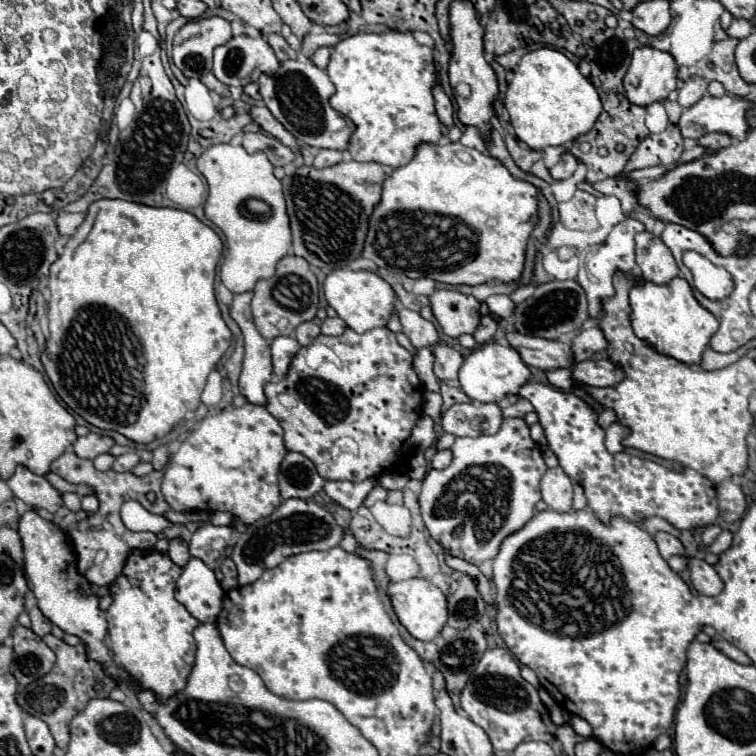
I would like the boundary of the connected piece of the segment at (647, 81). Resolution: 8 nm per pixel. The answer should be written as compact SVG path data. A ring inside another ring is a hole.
M638 47L624 75L628 101L642 107L656 101L666 101L670 91L676 89L676 73L678 65L670 53L654 47Z

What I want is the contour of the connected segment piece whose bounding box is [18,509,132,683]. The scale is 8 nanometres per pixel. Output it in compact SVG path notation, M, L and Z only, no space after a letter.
M34 509L26 511L20 517L18 531L22 537L22 547L24 547L24 573L28 583L32 583L32 591L38 599L40 611L64 633L78 635L82 643L86 643L90 657L98 657L98 661L106 665L106 673L110 673L118 681L132 683L130 675L112 661L112 655L108 653L104 645L104 635L108 631L108 625L106 625L104 611L98 607L100 597L94 593L94 587L90 585L90 581L78 571L76 553L72 549L68 533L60 529L54 521L40 517L38 511Z

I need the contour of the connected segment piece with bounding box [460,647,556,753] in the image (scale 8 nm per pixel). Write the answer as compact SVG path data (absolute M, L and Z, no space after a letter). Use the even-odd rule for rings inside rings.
M488 649L478 661L474 675L478 677L470 677L460 695L462 709L486 731L494 751L512 753L522 741L554 741L556 725L550 721L548 709L540 701L538 691L520 677L520 663L508 649Z

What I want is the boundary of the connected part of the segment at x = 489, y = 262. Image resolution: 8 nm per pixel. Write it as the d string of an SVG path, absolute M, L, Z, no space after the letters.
M444 143L444 145L420 145L414 159L396 169L382 185L382 201L376 207L376 211L370 217L370 229L368 229L368 237L364 243L364 251L362 257L372 259L376 263L376 267L388 269L392 273L402 273L408 275L410 279L418 279L422 275L440 281L440 283L448 283L448 285L482 285L488 281L500 281L500 283L514 283L522 277L524 271L524 259L526 259L526 243L528 237L534 229L534 215L538 215L538 189L522 179L514 179L510 175L510 171L496 159L490 157L486 153L480 153L476 149L464 147L462 143Z

